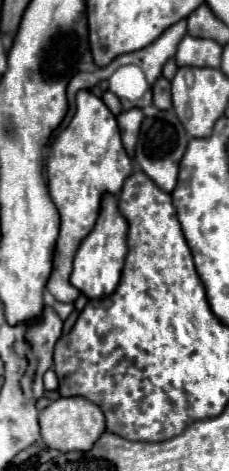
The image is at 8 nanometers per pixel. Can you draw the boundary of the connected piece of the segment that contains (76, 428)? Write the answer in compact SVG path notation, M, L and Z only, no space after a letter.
M60 397L52 401L44 411L40 411L40 429L42 429L42 441L50 449L58 451L88 451L96 439L104 433L104 415L102 411L82 397Z

